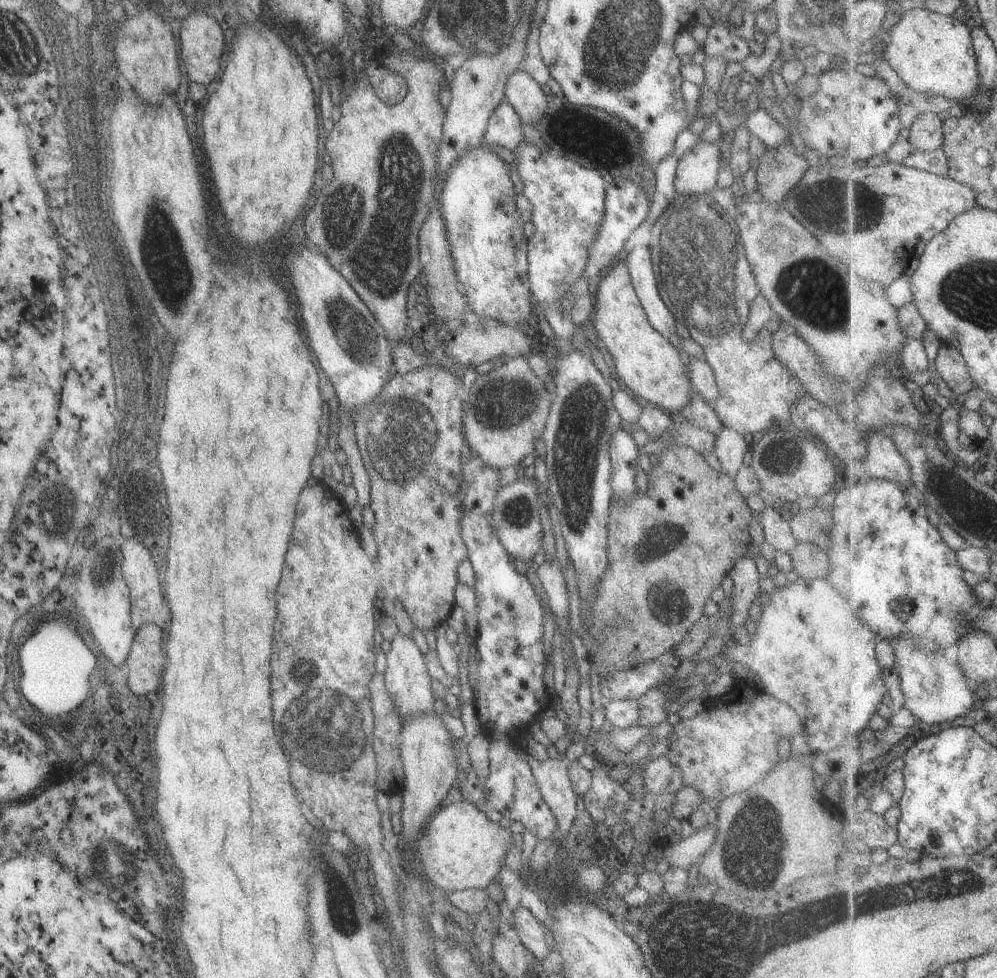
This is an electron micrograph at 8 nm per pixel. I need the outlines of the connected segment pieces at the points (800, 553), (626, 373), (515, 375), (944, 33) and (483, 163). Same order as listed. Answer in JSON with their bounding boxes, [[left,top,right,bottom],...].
[[787,542,829,580],[591,261,692,414],[462,357,549,470],[889,10,981,102],[439,143,534,326]]

